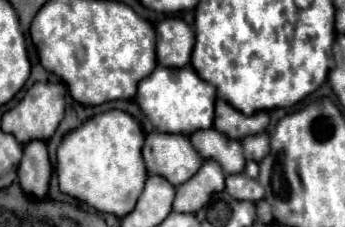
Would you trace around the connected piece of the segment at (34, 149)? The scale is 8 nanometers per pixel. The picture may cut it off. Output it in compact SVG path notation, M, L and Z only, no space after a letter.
M32 141L24 145L24 157L18 167L20 187L34 197L46 197L52 165L44 141Z

